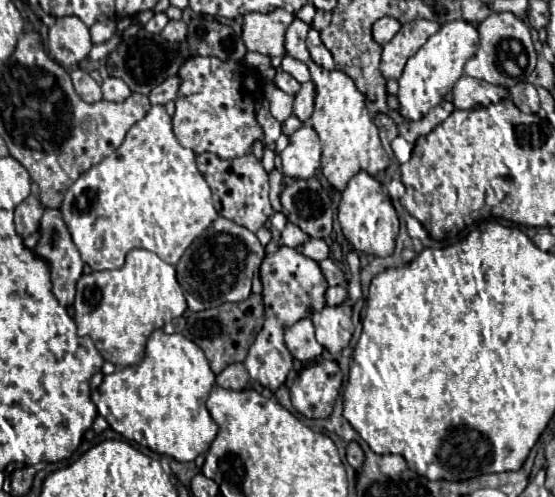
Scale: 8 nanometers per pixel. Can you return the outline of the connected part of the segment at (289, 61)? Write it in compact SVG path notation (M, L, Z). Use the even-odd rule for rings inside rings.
M285 55L285 57L283 57L281 69L283 69L283 71L287 71L289 75L293 75L299 83L307 83L307 81L311 79L307 65L305 65L305 63L301 63L301 61L297 61L297 59L293 59L291 55Z

